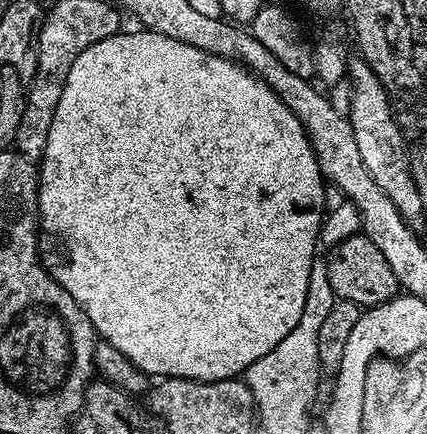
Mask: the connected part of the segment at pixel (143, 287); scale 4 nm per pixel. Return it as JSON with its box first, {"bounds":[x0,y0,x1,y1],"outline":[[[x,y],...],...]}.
{"bounds":[38,28,326,382],"outline":[[[136,28],[133,34],[121,32],[106,40],[98,40],[90,44],[90,48],[86,48],[86,52],[82,52],[78,60],[74,60],[74,68],[70,68],[70,76],[66,76],[66,88],[62,88],[62,100],[58,100],[58,109],[54,111],[54,121],[50,123],[50,136],[46,136],[46,148],[44,157],[38,163],[38,173],[40,175],[40,191],[38,192],[40,263],[48,269],[48,275],[53,280],[62,284],[62,288],[66,288],[70,296],[74,296],[74,300],[86,312],[97,335],[103,341],[114,344],[114,348],[118,348],[118,352],[122,352],[126,360],[133,362],[145,374],[149,376],[160,374],[156,376],[161,379],[193,378],[196,382],[220,382],[224,378],[239,379],[244,371],[250,368],[250,364],[254,364],[254,360],[262,360],[262,356],[266,356],[266,352],[270,352],[274,344],[280,343],[302,317],[302,308],[306,308],[306,288],[310,284],[310,268],[312,261],[318,257],[316,248],[318,249],[320,241],[320,226],[326,215],[326,207],[324,208],[326,181],[320,174],[318,160],[312,151],[308,133],[302,128],[298,116],[294,116],[294,112],[290,112],[290,108],[282,104],[282,100],[262,79],[249,72],[240,63],[232,62],[222,56],[214,56],[210,52],[202,52],[202,48],[190,48],[190,44],[182,44],[182,40],[170,40],[170,36],[143,28]]]}

